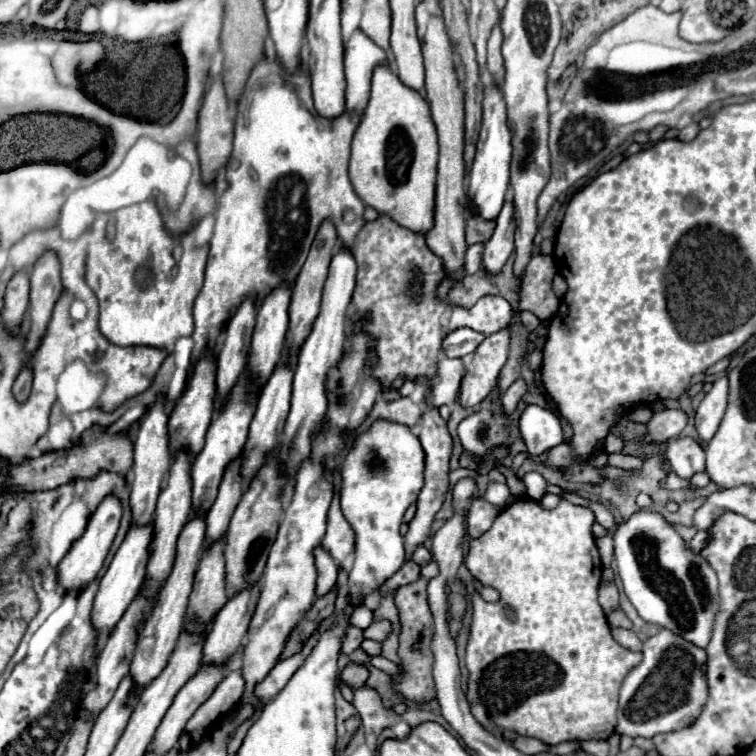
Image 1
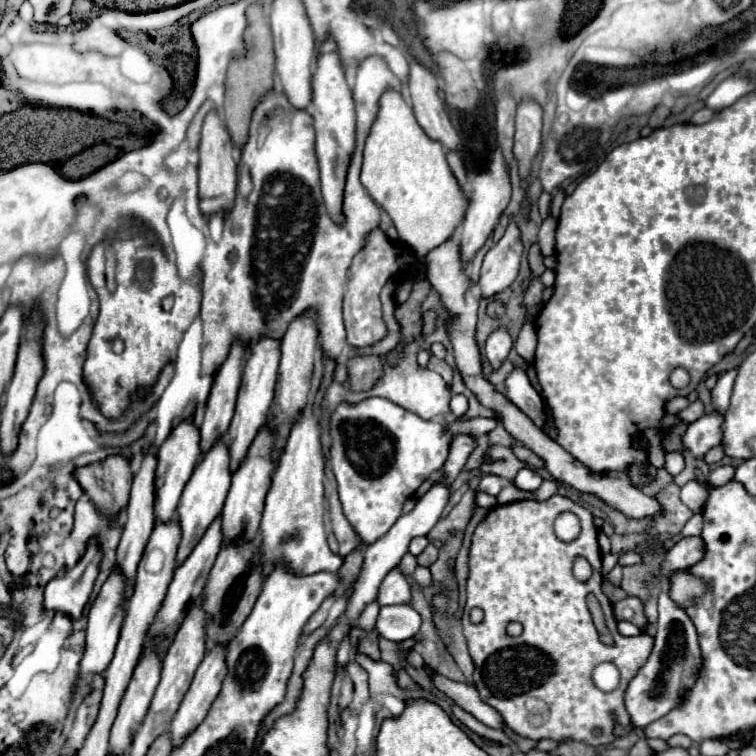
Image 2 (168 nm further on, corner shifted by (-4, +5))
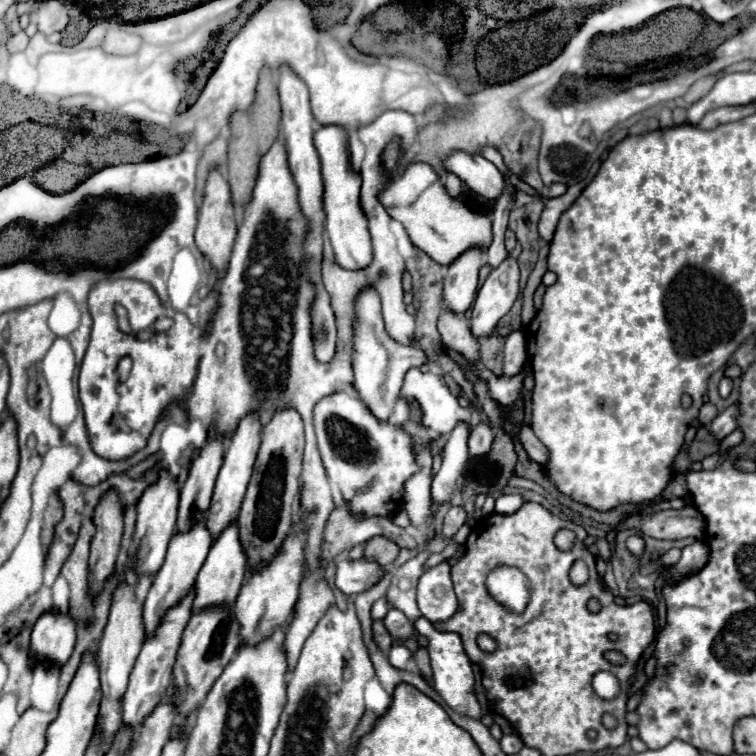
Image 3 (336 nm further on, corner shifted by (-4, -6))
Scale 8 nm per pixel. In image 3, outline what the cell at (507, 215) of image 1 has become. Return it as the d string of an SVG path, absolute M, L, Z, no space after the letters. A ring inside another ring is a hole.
M508 256L498 268L490 272L484 286L478 290L472 308L472 334L476 338L490 336L498 320L512 308L520 286L520 270L516 258Z

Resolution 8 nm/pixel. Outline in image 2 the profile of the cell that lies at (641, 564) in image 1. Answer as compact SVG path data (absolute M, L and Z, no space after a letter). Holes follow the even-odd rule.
M690 571L672 573L670 577L670 597L684 609L690 605L694 597L704 593L704 581L698 577L692 577Z

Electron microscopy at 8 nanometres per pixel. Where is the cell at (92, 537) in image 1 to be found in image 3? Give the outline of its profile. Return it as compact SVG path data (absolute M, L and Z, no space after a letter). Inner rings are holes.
M54 610L44 612L32 630L30 654L40 662L52 662L62 666L76 642L76 622L70 614L60 614Z

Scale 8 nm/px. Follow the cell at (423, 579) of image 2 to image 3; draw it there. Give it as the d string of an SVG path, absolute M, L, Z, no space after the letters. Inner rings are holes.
M448 562L424 572L418 580L418 608L430 622L448 620L458 610L458 600L450 580Z

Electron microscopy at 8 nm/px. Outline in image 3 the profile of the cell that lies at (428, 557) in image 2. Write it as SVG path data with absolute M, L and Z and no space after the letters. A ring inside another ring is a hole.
M450 508L448 514L444 516L444 524L442 524L442 536L452 538L460 526L466 522L466 512L464 508Z

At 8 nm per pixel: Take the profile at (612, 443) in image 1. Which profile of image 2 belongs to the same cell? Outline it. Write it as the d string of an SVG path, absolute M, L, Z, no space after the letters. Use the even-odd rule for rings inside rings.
M718 411L690 423L688 431L682 437L684 447L692 451L696 457L704 457L708 449L722 443L722 423L724 423L724 415Z

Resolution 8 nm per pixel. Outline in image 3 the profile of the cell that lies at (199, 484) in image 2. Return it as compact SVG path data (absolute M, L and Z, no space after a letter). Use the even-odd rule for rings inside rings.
M196 512L196 516L192 516L192 528L188 532L176 532L168 544L168 552L166 552L166 560L162 564L162 568L158 570L158 574L152 580L152 588L146 596L144 602L144 624L146 624L146 634L150 634L158 622L162 620L162 616L166 614L166 610L170 606L174 606L196 582L196 576L208 556L208 550L212 546L212 534L208 532L206 524L204 524L206 516L202 512Z

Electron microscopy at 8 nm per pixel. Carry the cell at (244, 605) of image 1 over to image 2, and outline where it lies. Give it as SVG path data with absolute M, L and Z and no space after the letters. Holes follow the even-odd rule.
M214 645L204 655L194 681L170 723L172 747L180 747L196 725L204 721L216 693L220 693L220 681L224 681L224 645Z

